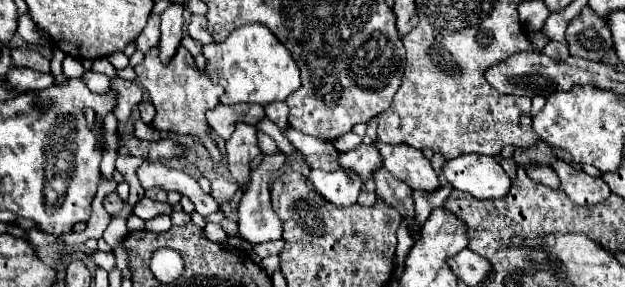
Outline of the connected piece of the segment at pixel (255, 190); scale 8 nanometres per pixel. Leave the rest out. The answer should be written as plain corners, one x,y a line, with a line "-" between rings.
284,154
264,156
262,164
252,172
250,188
238,206
238,232
250,244
262,244
282,238
282,222
270,204
268,180
286,162

